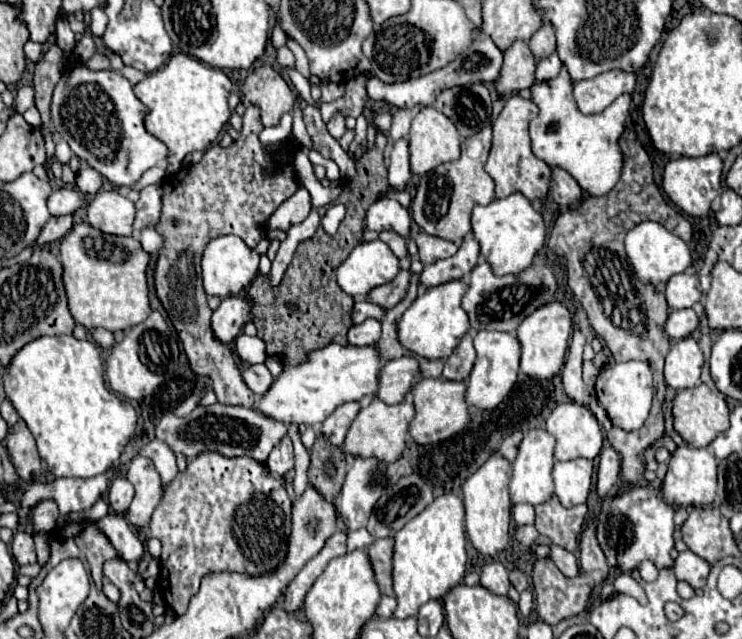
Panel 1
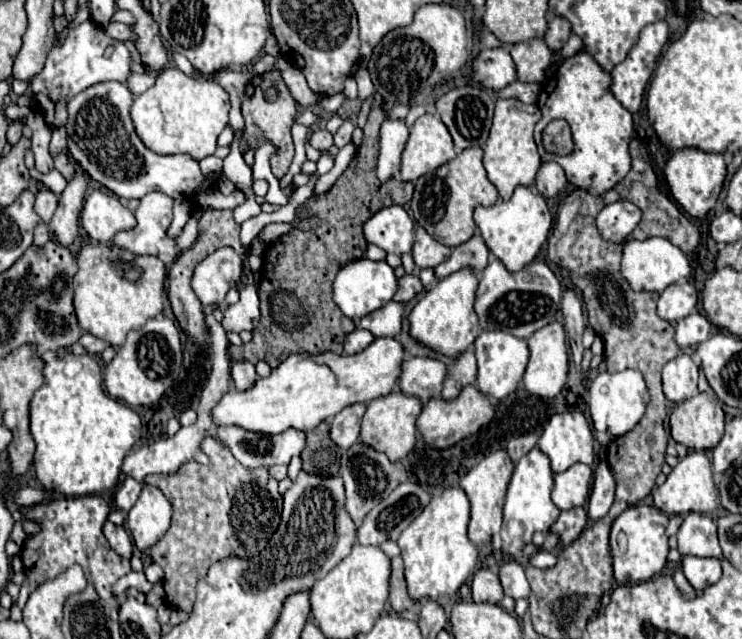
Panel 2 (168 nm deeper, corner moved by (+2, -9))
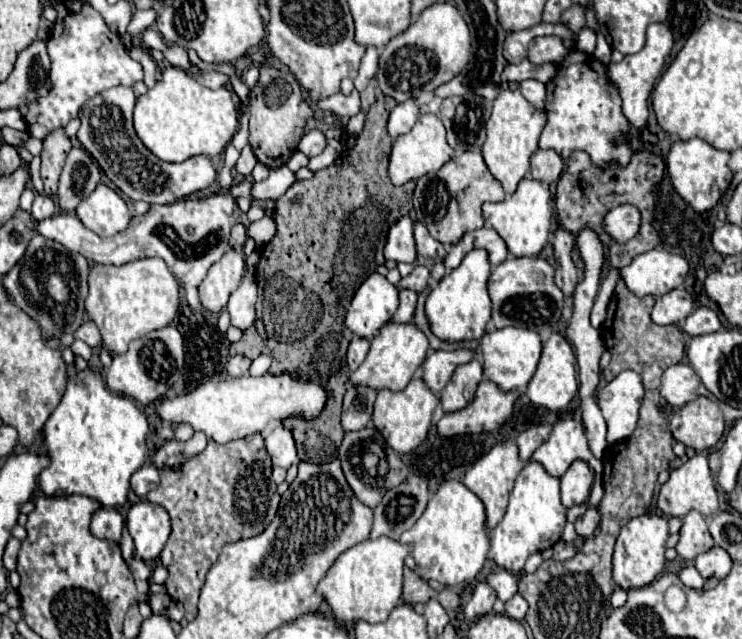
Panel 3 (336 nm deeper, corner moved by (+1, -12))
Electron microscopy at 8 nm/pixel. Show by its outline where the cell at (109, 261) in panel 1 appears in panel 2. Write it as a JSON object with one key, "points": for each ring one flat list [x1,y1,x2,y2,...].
{"points":[[91,243,81,247,77,263,75,313,79,325,91,335,107,341,113,347,121,347,129,331,141,329,147,319,153,319,163,311,167,267,157,257,135,255,131,251]]}

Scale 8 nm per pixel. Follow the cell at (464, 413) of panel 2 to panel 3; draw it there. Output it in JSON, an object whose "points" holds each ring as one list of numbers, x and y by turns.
{"points":[[490,380,478,384,474,400,458,410,448,412,436,422,440,436,460,436,476,432,492,432,500,428,512,414,518,392,500,392]]}

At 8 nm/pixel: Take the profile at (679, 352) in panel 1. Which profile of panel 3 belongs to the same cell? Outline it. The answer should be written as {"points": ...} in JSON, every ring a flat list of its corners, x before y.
{"points":[[678,362,664,370,660,392,668,404,672,404,674,408,682,408,690,400,698,398,698,386,700,376,694,372,694,368,686,362]]}

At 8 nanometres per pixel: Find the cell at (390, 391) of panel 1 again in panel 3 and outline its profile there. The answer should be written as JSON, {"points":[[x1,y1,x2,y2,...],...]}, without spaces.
{"points":[[436,350,436,352,430,352,430,356,426,356,426,360,422,364,422,380,434,394,438,394,448,384,456,366,466,364,470,360,472,360,470,350,454,350,454,352]]}

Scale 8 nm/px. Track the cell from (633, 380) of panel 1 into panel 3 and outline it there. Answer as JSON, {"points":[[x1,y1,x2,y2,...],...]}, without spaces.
{"points":[[632,370,620,372,612,382,596,392,598,406,608,424,610,444,628,438,634,432,642,398,642,378]]}

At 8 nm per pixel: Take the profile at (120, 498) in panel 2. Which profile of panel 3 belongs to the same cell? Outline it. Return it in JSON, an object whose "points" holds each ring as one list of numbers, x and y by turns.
{"points":[[144,464,140,470,136,470,132,474,132,480,130,480,130,486,132,486,132,492,138,496,138,498,146,498,146,494,156,488,160,482,160,472,156,466,152,464]]}

